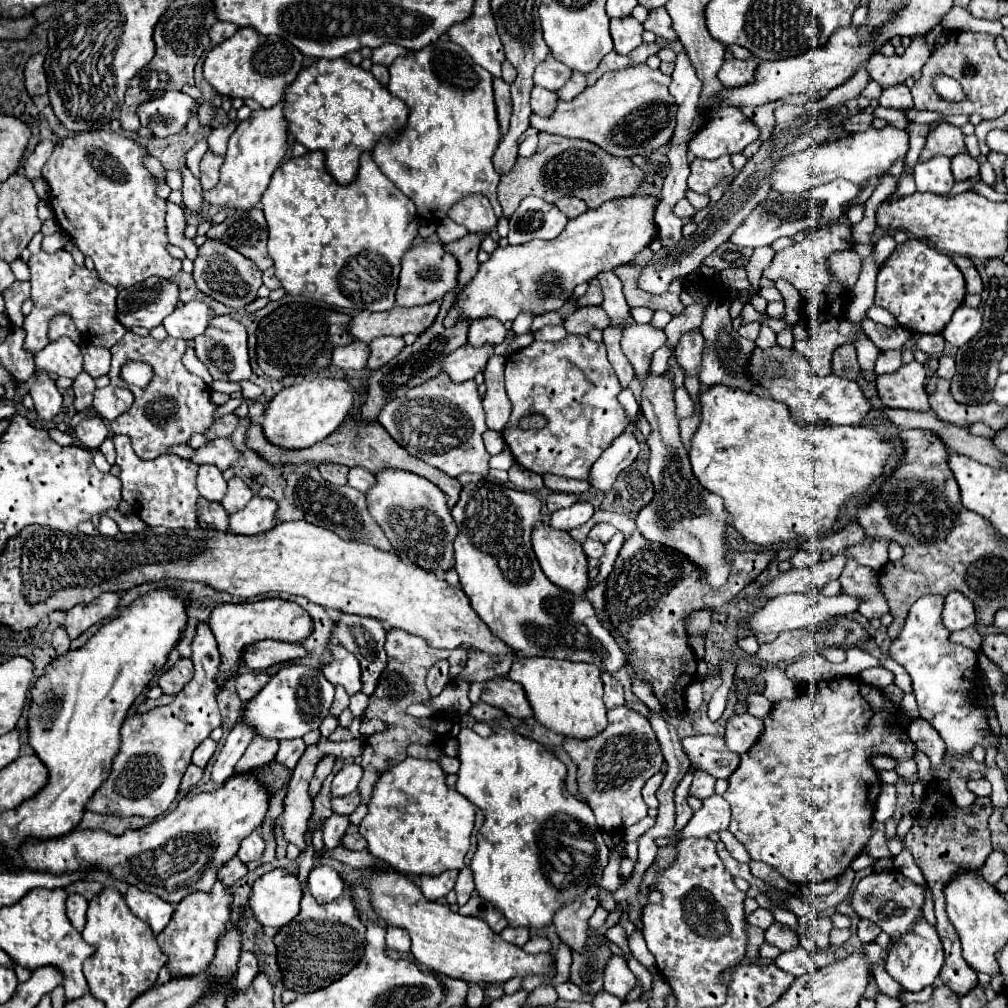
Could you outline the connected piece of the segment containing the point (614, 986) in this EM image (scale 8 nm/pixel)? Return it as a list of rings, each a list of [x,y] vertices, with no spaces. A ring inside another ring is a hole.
[[[611,955],[607,959],[607,967],[603,971],[605,979],[605,991],[617,995],[619,999],[625,1001],[625,995],[635,987],[635,975],[627,967],[627,961],[621,955]]]

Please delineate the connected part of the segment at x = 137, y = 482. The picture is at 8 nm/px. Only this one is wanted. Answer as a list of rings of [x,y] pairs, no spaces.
[[[113,435],[113,441],[117,451],[115,463],[121,467],[119,479],[123,483],[123,499],[133,507],[135,515],[151,527],[163,525],[169,529],[197,529],[197,501],[201,495],[197,491],[195,477],[199,465],[169,453],[153,461],[143,461],[135,455],[127,435]]]

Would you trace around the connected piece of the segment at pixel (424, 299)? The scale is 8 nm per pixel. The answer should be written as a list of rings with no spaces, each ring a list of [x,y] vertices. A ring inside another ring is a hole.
[[[423,243],[423,245],[411,247],[401,259],[397,305],[415,307],[415,305],[427,305],[433,301],[441,301],[443,295],[457,285],[457,271],[459,271],[457,261],[453,259],[453,255],[449,255],[443,249],[443,245]]]

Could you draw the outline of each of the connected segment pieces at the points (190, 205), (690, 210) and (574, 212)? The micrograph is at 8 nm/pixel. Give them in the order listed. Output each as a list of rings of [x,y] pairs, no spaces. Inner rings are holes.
[[[181,167],[183,173],[183,207],[191,213],[199,213],[203,209],[203,189],[199,179],[193,177],[193,173],[187,167]]]
[[[681,199],[677,205],[675,205],[675,215],[681,217],[681,219],[687,219],[687,217],[693,217],[697,213],[697,209],[687,201],[687,199]]]
[[[563,197],[563,199],[557,199],[555,205],[557,205],[569,219],[575,219],[575,217],[579,217],[581,213],[587,211],[587,205],[585,205],[581,199],[575,199],[575,197]]]

